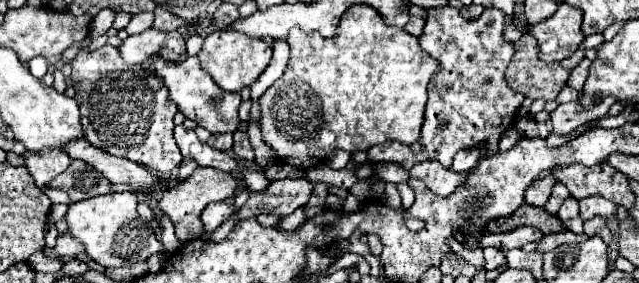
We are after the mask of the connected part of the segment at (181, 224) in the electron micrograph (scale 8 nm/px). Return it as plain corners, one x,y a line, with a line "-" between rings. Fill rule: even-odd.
198,167
188,179
180,181
176,187
172,187
160,201
160,209
172,219
175,233
180,241
198,239
203,233
203,225
200,221
200,211
208,203
218,203
234,197
238,191
238,179
232,173
210,169
210,167

